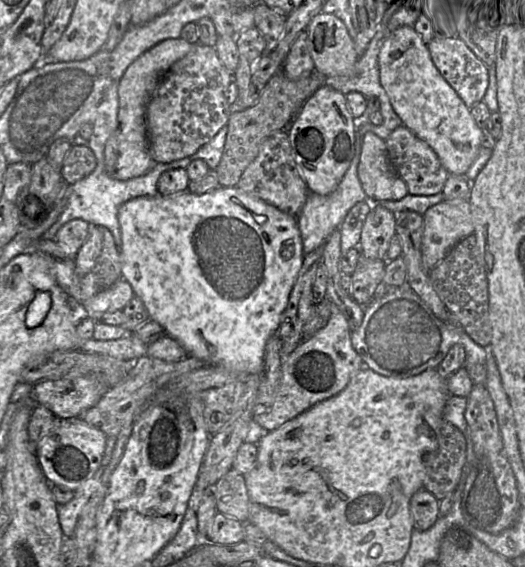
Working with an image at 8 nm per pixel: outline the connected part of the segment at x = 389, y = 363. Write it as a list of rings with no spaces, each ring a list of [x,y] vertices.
[[[382,287],[365,308],[361,325],[351,332],[354,349],[364,366],[378,374],[406,378],[428,369],[437,369],[452,346],[462,345],[466,362],[486,364],[487,348],[482,347],[460,327],[444,322],[410,287]]]

